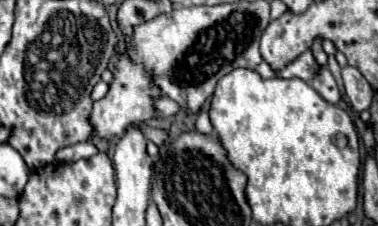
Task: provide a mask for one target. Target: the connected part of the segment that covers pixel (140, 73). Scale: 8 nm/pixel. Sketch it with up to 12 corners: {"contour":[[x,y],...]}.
{"contour":[[128,56],[94,102],[92,134],[108,140],[156,114],[160,88]]}

